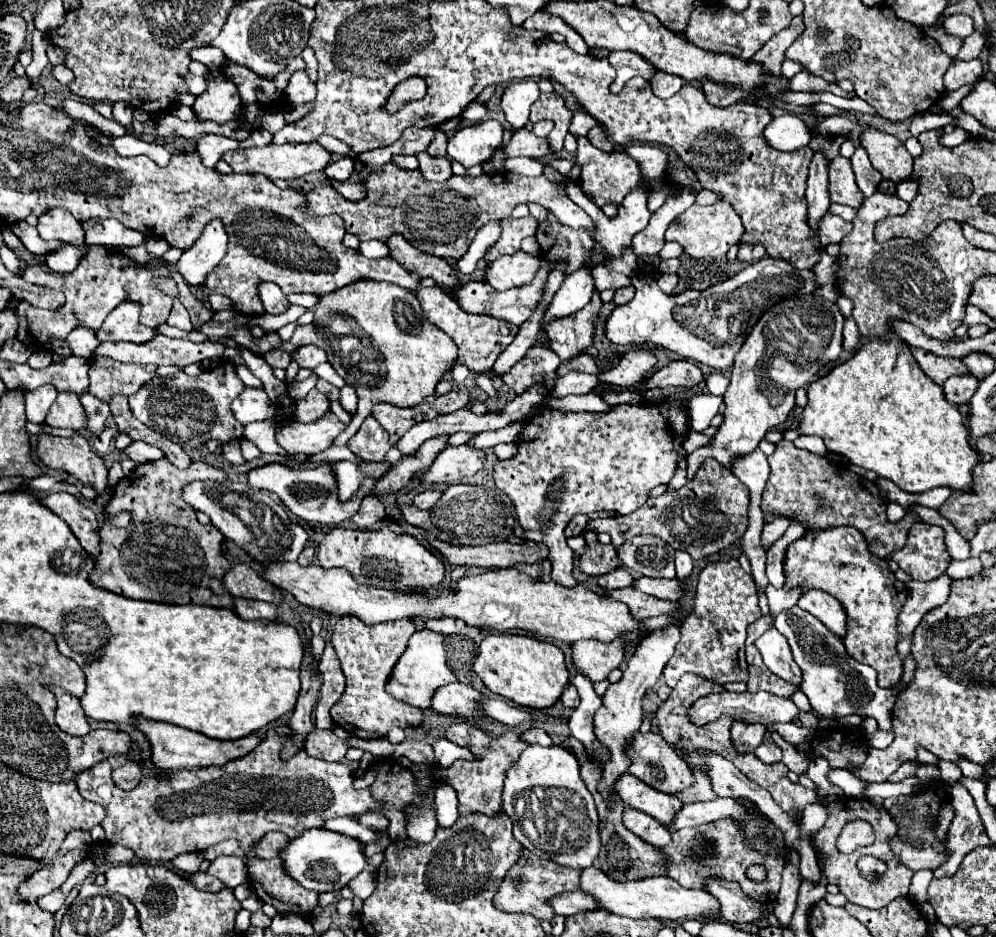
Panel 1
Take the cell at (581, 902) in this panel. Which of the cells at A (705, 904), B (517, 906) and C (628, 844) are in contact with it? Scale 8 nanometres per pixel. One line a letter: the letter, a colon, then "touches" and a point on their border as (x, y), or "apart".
A: touches (591, 896)
B: touches (560, 894)
C: apart

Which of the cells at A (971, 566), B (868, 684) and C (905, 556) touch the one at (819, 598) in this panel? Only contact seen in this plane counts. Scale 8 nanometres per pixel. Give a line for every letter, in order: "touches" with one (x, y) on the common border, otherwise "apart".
A: apart
B: touches (819, 620)
C: apart

